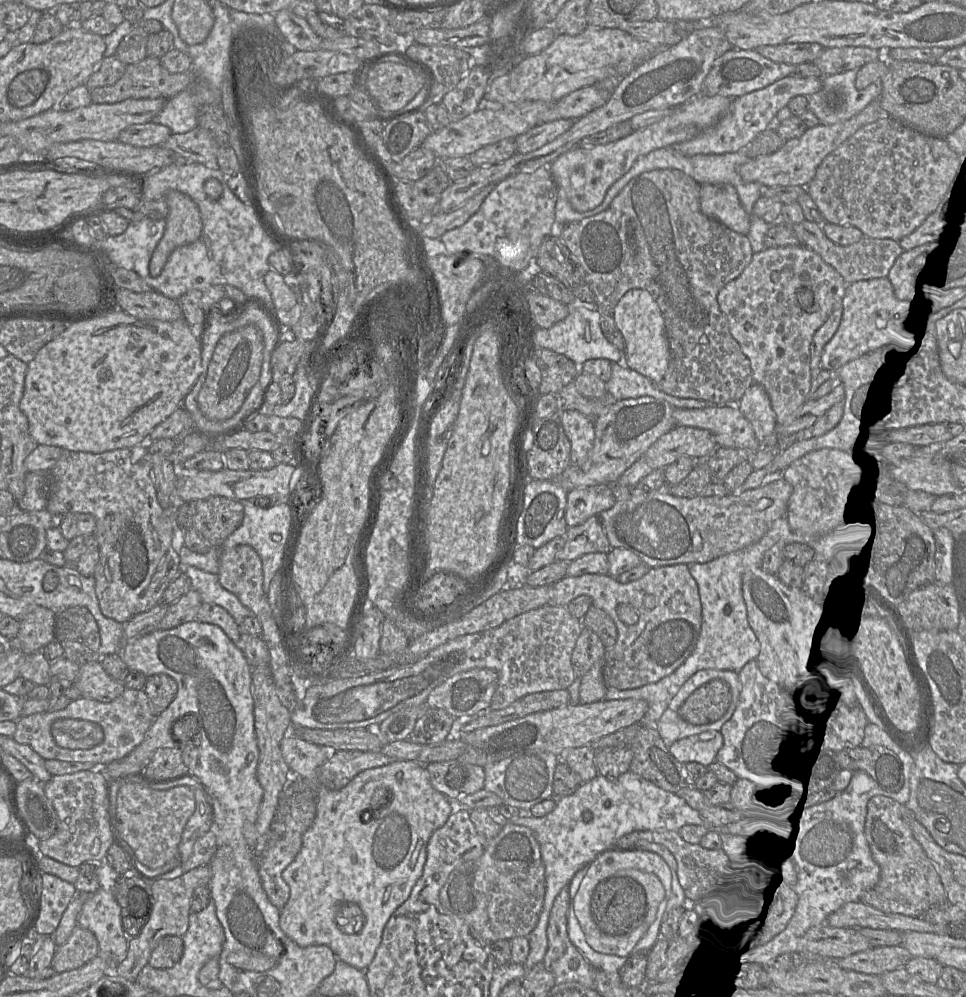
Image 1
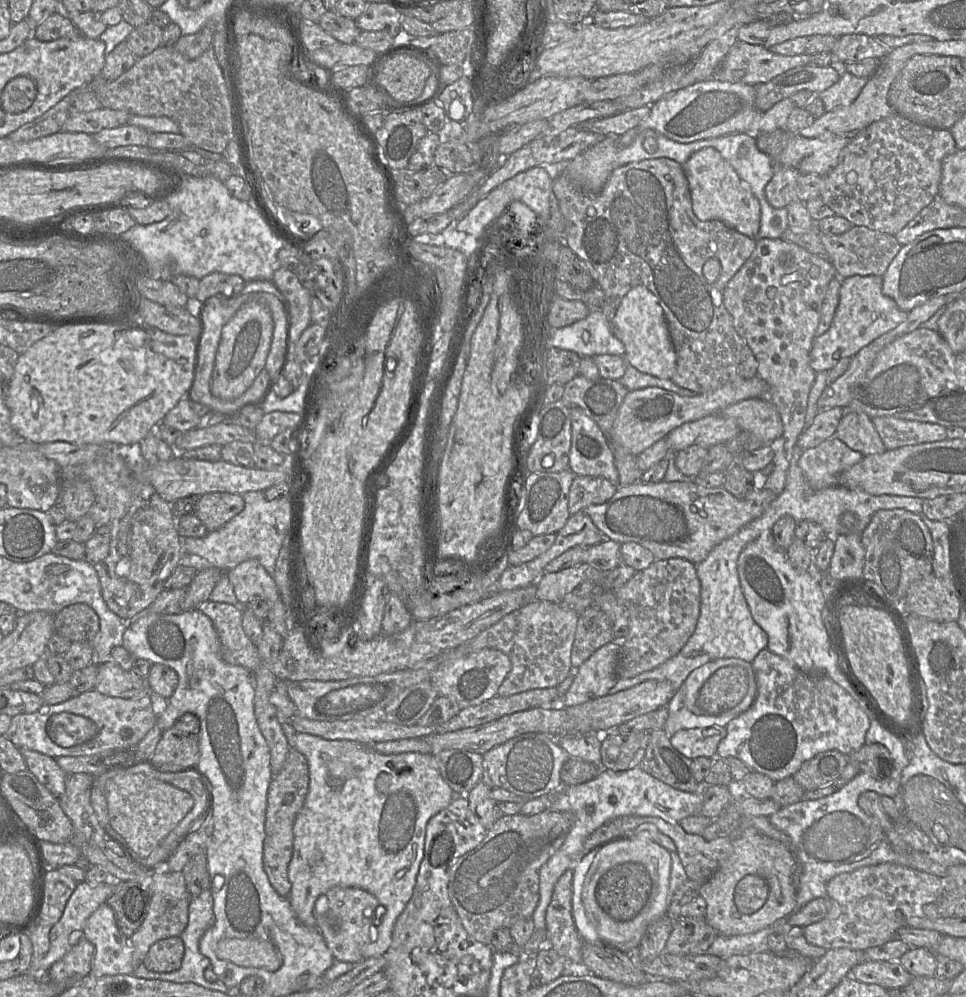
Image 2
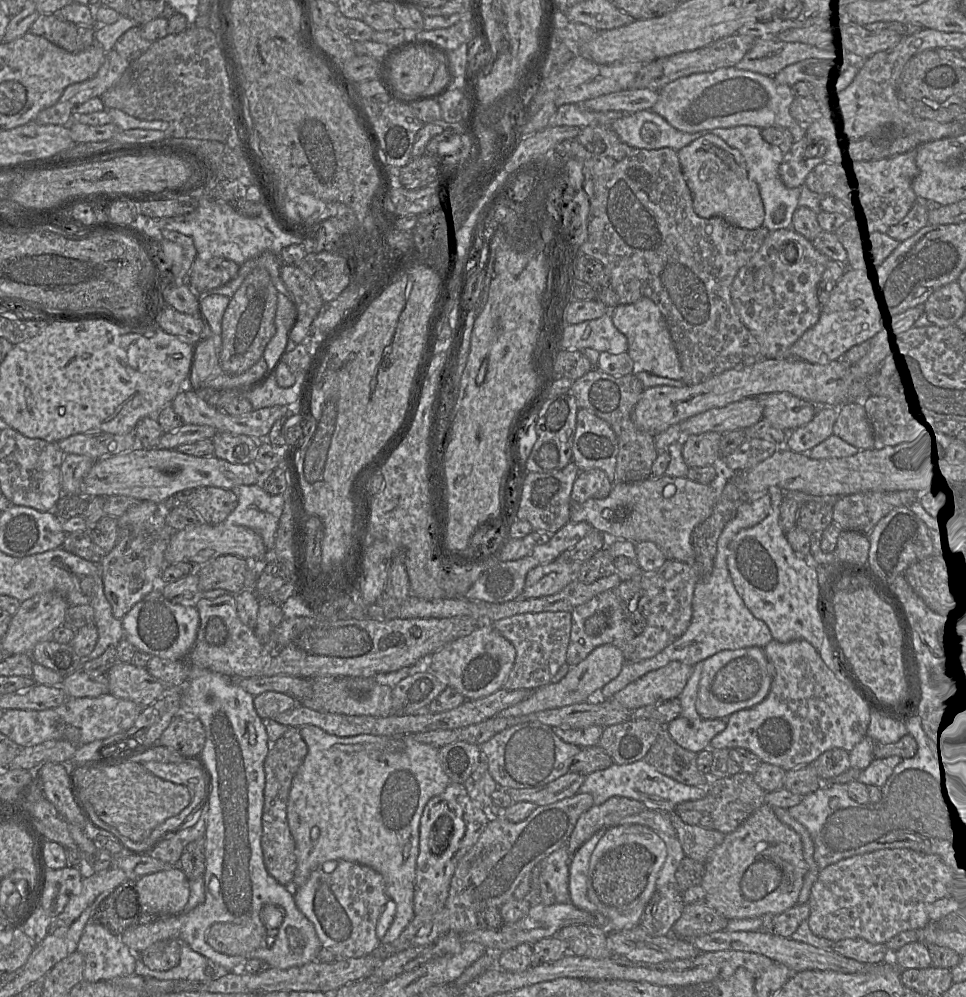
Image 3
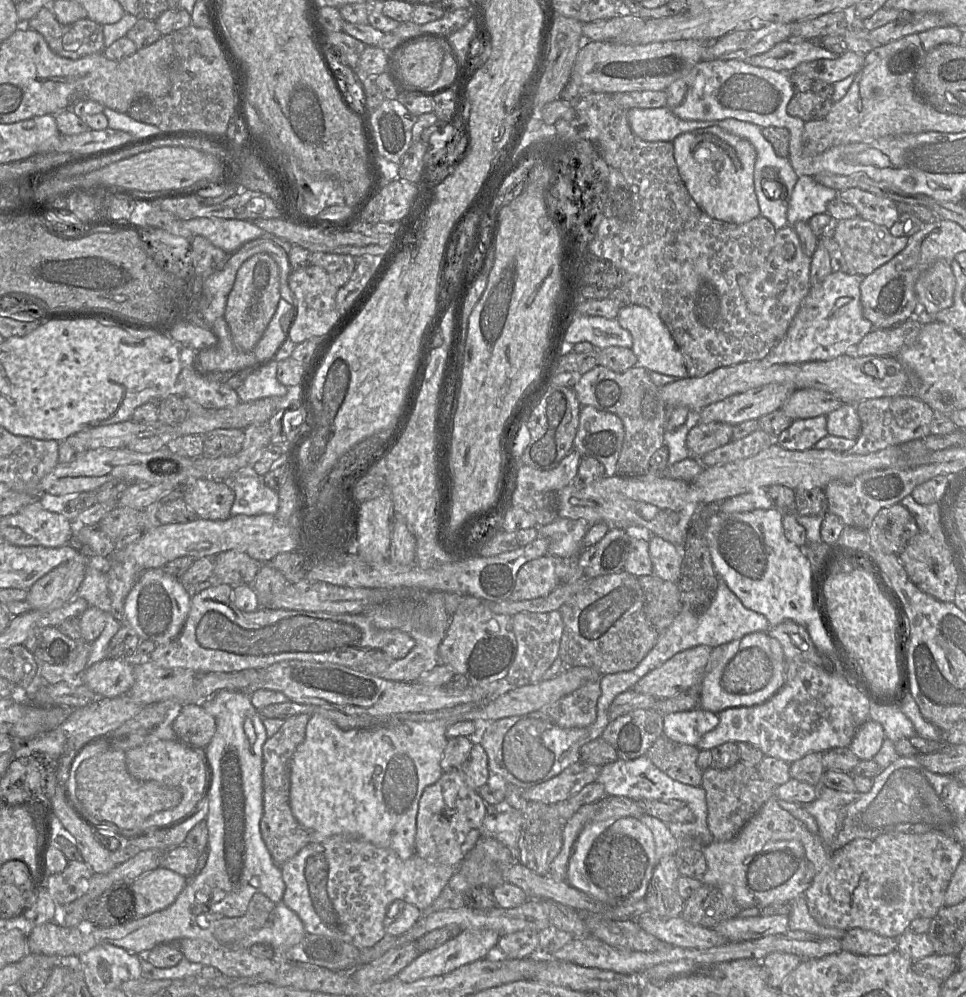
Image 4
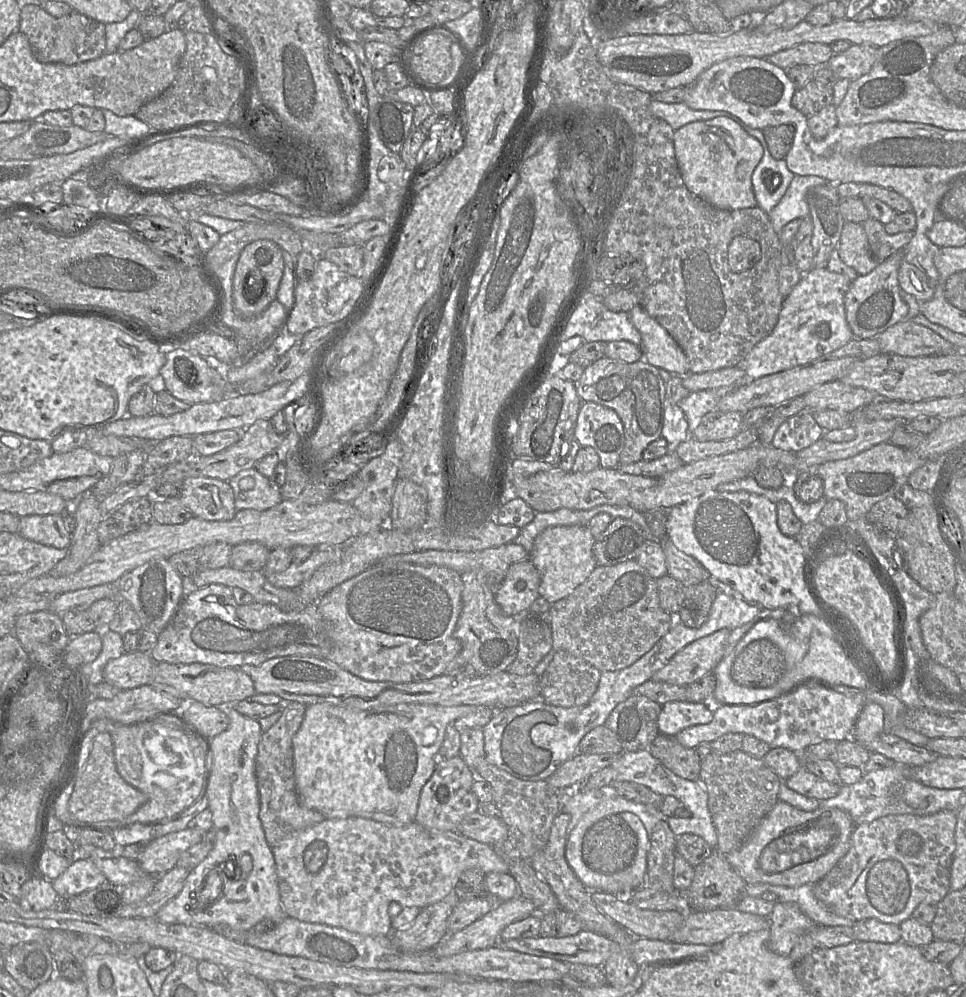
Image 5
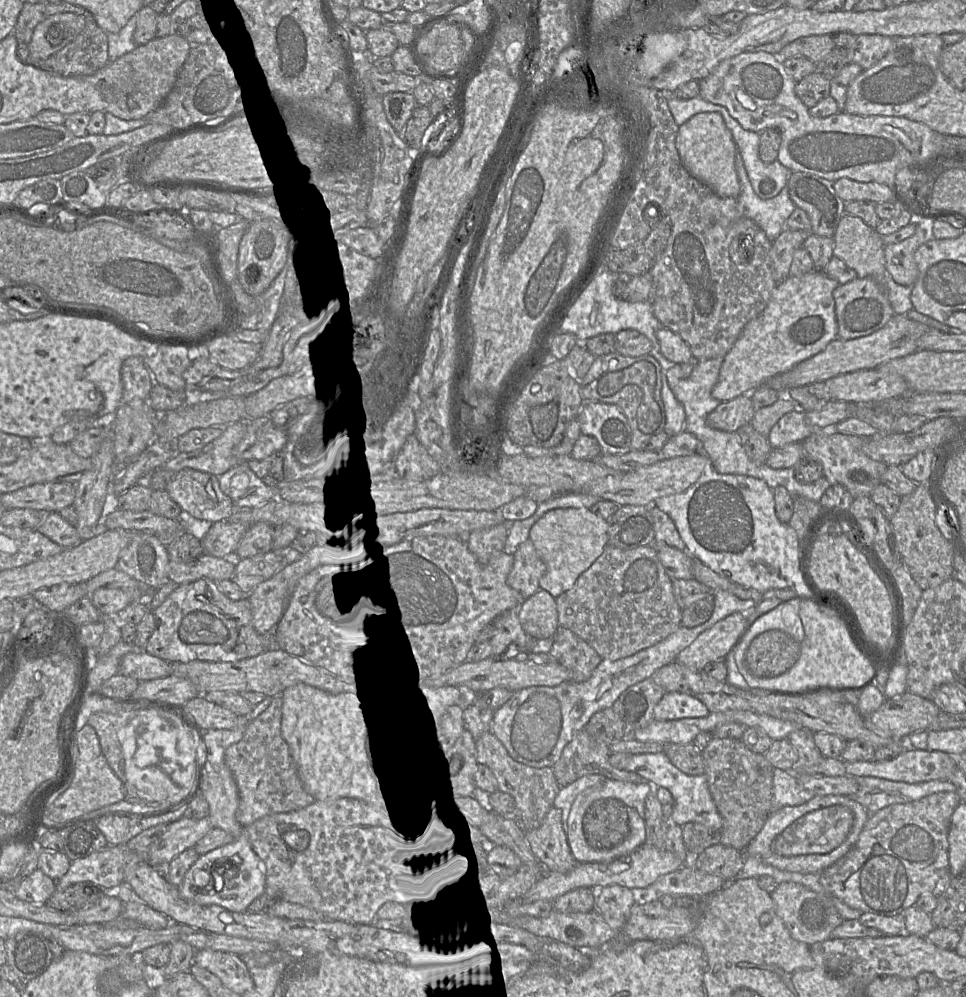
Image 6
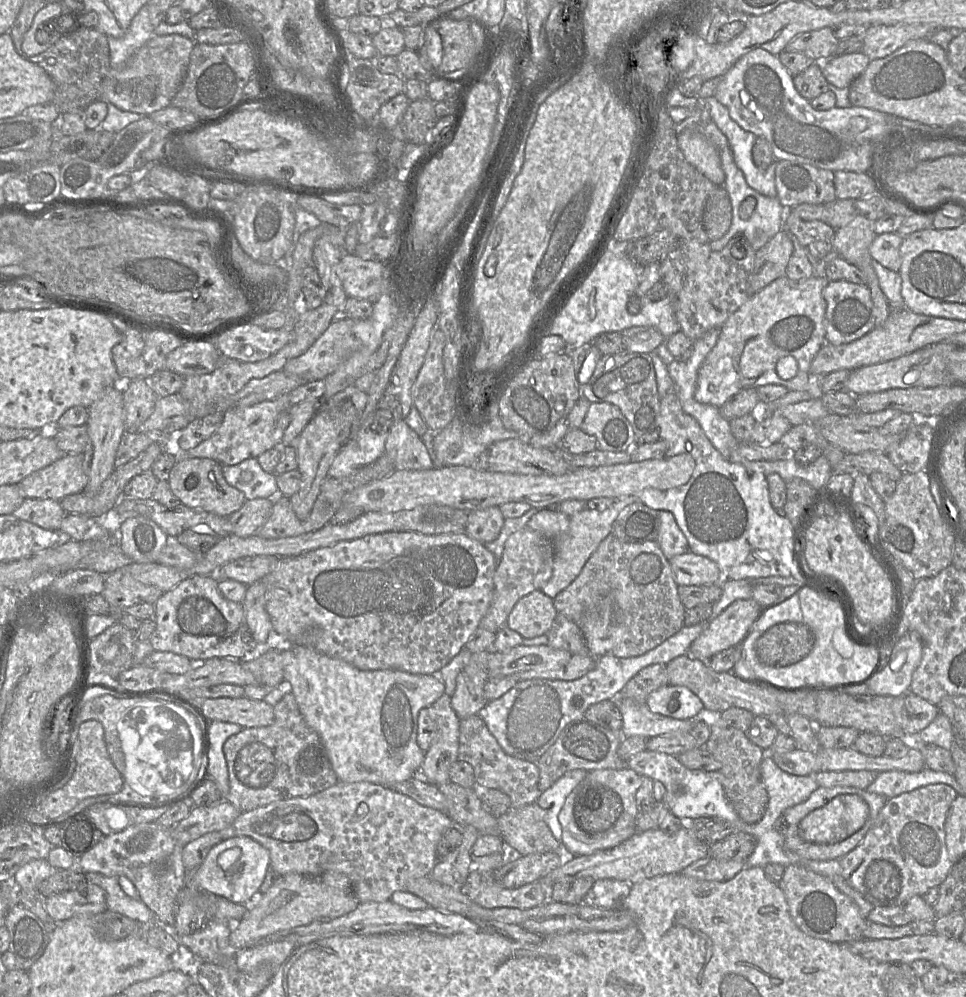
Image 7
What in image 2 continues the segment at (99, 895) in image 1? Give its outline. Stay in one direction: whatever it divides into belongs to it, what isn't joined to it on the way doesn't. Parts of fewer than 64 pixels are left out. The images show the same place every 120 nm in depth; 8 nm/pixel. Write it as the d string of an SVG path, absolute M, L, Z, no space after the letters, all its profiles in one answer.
M101 904L85 921L83 933L95 947L89 979L96 980L105 975L133 974L130 938L120 932L110 906Z

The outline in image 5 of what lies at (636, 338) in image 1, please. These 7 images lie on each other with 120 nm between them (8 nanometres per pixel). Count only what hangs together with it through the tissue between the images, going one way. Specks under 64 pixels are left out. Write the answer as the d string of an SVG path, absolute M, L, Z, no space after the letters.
M640 304L629 311L629 318L641 335L639 347L645 361L672 375L685 376L690 373L690 365L682 348Z

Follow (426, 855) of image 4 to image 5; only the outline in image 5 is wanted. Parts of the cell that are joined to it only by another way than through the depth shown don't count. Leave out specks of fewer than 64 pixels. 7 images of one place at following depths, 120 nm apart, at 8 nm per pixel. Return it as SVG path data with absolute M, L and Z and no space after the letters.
M457 755L438 765L421 790L415 821L427 829L458 831L461 821L479 811L480 802L472 790L475 772Z

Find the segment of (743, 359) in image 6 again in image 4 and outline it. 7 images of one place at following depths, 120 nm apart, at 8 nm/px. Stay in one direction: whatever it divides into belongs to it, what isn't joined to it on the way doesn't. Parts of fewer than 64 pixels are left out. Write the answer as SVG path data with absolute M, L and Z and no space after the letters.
M832 272L822 282L811 287L791 321L785 335L776 341L767 356L762 360L771 365L822 362L849 353L862 338L875 329L863 316L860 300L860 284L864 276Z

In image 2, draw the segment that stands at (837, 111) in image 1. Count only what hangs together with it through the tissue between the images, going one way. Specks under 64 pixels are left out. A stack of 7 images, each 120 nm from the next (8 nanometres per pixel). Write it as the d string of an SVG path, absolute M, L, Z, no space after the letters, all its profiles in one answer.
M848 71L842 72L839 80L828 89L818 93L825 111L850 105L866 85L868 78L859 78Z

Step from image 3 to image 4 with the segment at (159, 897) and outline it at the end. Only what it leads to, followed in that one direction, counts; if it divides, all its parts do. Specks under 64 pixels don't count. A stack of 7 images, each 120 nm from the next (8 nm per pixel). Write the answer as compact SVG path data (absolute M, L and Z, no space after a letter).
M157 867L133 880L137 917L163 910L174 903L188 879L172 870Z

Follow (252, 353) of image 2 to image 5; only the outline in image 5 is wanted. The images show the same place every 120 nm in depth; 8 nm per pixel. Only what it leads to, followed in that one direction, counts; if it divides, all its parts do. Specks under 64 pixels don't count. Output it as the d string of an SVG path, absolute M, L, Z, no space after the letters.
M268 239L248 244L240 253L233 278L233 303L237 314L246 319L261 314L276 300L283 272L284 259L279 245Z

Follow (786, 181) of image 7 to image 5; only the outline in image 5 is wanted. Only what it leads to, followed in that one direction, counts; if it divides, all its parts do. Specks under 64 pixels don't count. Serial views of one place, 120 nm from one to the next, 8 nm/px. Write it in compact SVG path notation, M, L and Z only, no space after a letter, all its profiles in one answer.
M833 183L815 186L806 194L809 217L813 222L810 242L813 249L811 269L826 268L830 254L840 240L846 222L840 212L840 200L841 197Z

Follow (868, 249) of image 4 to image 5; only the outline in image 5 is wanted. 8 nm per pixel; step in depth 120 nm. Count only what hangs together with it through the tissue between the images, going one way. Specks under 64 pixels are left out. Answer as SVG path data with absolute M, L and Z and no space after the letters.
M872 218L861 224L868 238L870 252L879 262L902 250L914 236L914 231L889 235L885 232L884 224Z

